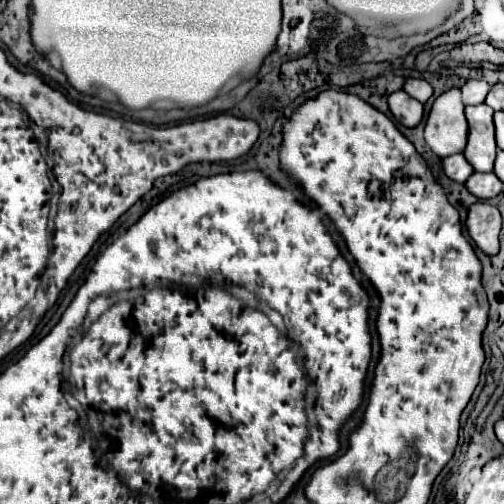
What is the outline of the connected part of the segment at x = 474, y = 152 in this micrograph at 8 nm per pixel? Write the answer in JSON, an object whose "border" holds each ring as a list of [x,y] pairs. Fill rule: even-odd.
{"border":[[[486,103],[466,107],[468,119],[468,145],[464,149],[466,159],[470,159],[474,171],[492,171],[496,159],[496,139],[494,139],[494,109]]]}

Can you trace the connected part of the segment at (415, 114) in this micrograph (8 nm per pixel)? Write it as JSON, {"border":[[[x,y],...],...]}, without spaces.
{"border":[[[396,91],[388,97],[390,103],[390,111],[392,115],[406,127],[416,127],[422,119],[424,113],[424,105],[416,99],[412,99],[410,95],[406,95],[404,91]]]}

